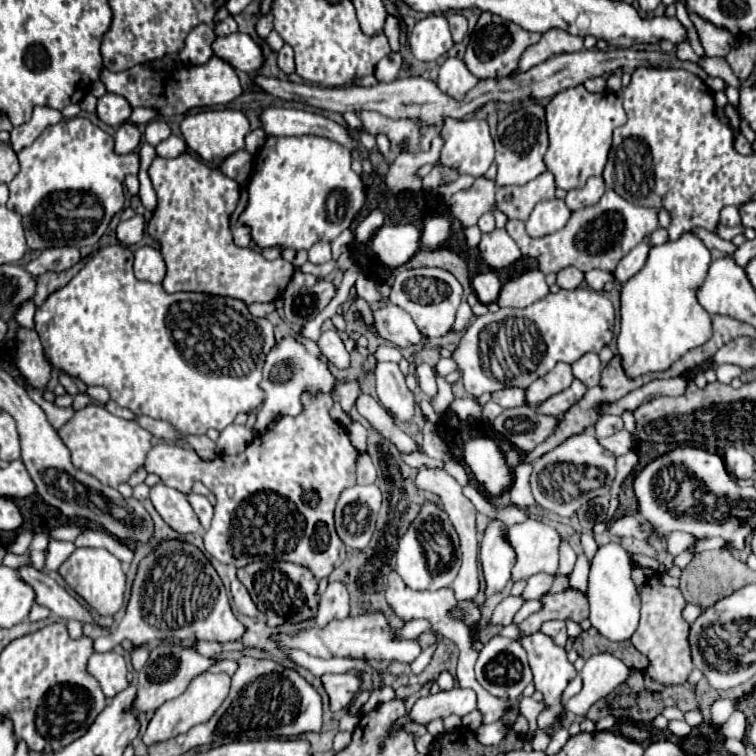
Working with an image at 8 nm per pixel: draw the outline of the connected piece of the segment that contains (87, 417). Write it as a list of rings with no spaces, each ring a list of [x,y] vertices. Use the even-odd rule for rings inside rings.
[[[89,404],[81,412],[75,412],[75,416],[59,430],[59,438],[69,448],[71,460],[79,470],[95,476],[105,486],[117,488],[123,482],[121,476],[131,476],[145,464],[153,434],[135,422],[113,416],[101,404]]]

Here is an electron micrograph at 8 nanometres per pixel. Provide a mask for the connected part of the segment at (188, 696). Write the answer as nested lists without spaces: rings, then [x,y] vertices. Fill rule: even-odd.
[[[203,672],[203,674],[195,676],[181,696],[177,696],[173,700],[167,700],[163,706],[159,706],[155,710],[155,716],[151,718],[151,722],[149,722],[149,726],[143,734],[142,741],[147,746],[151,746],[151,744],[157,744],[157,742],[175,738],[175,736],[187,732],[189,728],[207,722],[217,712],[217,708],[223,704],[223,700],[227,698],[229,686],[231,686],[231,676],[227,676],[227,674]]]

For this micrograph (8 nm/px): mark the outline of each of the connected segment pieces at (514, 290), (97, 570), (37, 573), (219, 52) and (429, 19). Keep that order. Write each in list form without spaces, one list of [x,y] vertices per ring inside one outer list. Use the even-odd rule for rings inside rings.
[[[527,270],[525,274],[511,278],[499,292],[497,304],[511,308],[525,308],[549,294],[545,274],[539,270]]]
[[[77,548],[59,566],[59,574],[99,616],[113,616],[125,602],[125,584],[127,584],[125,572],[121,570],[121,562],[107,550]]]
[[[31,564],[17,568],[17,572],[19,572],[19,578],[33,588],[37,604],[49,608],[59,618],[65,618],[65,620],[73,618],[79,622],[93,624],[89,612],[85,608],[81,608],[79,602],[65,592],[65,588],[61,588],[55,580],[51,580],[47,576],[47,572],[41,572],[41,570],[33,568]]]
[[[235,32],[229,36],[217,36],[211,48],[215,56],[231,64],[235,70],[249,74],[261,66],[261,48],[247,34]]]
[[[429,14],[419,20],[409,36],[411,52],[417,60],[433,62],[453,48],[449,22],[443,14]]]

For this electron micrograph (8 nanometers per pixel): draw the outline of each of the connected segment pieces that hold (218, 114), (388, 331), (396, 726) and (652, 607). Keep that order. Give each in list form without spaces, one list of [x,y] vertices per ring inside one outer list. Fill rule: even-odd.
[[[225,108],[225,110],[201,110],[197,114],[185,116],[185,120],[181,122],[181,134],[183,134],[189,150],[193,150],[207,164],[215,164],[215,166],[245,146],[243,138],[247,132],[249,132],[247,116],[239,110],[229,110],[229,108]]]
[[[387,304],[385,308],[375,310],[375,326],[383,340],[389,340],[399,348],[419,346],[423,342],[423,334],[415,322],[399,306]]]
[[[455,686],[455,688],[447,690],[447,692],[429,694],[425,698],[419,698],[405,716],[401,716],[399,720],[393,722],[391,732],[407,728],[409,722],[427,726],[431,720],[447,718],[451,714],[465,716],[465,714],[469,714],[473,710],[475,710],[475,692]]]
[[[633,568],[633,580],[641,594],[641,622],[631,642],[651,662],[647,666],[647,676],[653,680],[659,680],[659,684],[683,684],[689,672],[693,670],[691,652],[687,644],[689,624],[681,616],[685,598],[677,588],[661,586],[657,572],[651,572],[645,568]]]

